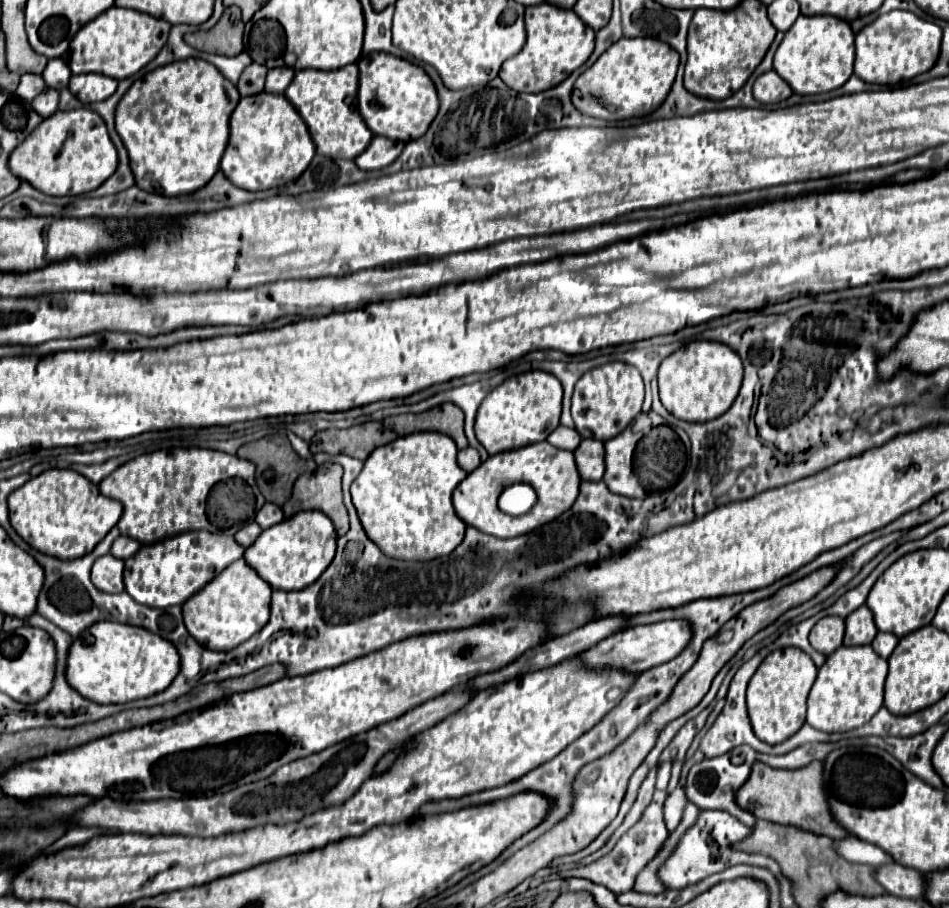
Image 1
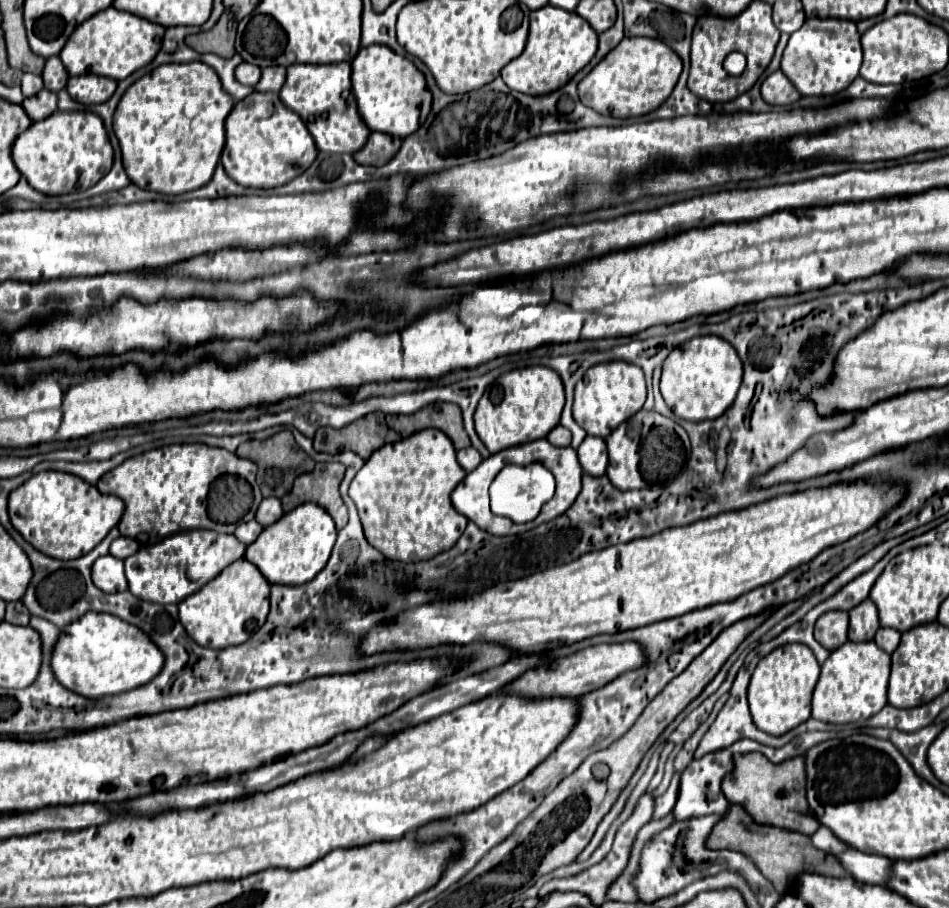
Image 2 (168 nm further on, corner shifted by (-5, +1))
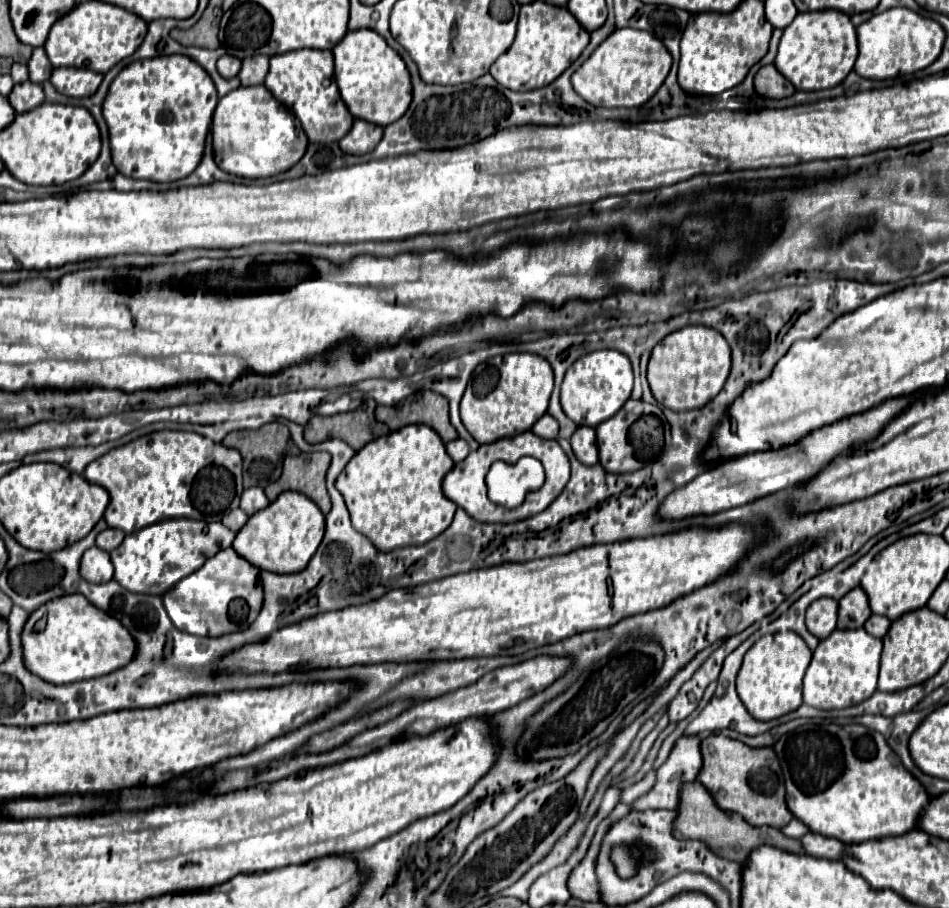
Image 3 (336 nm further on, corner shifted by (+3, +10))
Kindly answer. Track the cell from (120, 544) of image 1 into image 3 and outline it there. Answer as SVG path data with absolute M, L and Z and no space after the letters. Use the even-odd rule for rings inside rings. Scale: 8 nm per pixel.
M108 527L108 529L104 529L104 531L96 537L96 547L104 549L104 551L112 551L112 549L116 549L116 547L124 541L124 537L126 537L126 533Z

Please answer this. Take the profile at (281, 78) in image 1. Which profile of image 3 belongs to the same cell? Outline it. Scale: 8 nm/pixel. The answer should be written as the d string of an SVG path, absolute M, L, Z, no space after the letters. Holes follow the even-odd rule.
M264 55L246 57L242 61L242 71L238 73L238 79L242 81L242 85L262 85L268 73L268 61L270 59Z

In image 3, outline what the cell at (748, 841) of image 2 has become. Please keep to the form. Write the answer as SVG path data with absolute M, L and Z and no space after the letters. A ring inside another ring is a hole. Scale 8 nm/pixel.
M700 781L682 785L680 799L682 799L682 803L678 807L678 819L674 823L676 839L680 837L680 839L700 839L700 841L706 841L714 853L718 853L720 857L726 857L730 861L736 861L736 863L746 863L748 855L756 847L762 847L762 845L772 845L772 847L778 847L778 849L788 851L788 853L804 855L804 847L800 845L800 841L792 839L792 837L786 837L780 829L768 827L768 825L752 827L738 813L720 809L716 805L716 801L712 801L712 793L708 793L708 789L704 789L704 785L700 785Z

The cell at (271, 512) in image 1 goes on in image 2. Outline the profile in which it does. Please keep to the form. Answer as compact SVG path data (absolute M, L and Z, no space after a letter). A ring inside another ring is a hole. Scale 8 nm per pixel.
M264 498L256 510L256 522L262 526L268 526L272 522L276 522L282 516L282 506L278 498Z

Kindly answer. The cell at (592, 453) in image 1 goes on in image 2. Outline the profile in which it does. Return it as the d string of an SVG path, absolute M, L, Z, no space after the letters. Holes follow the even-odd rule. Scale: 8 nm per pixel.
M586 436L578 448L578 460L580 460L584 472L588 472L592 476L604 476L606 466L608 466L608 454L606 454L604 438Z

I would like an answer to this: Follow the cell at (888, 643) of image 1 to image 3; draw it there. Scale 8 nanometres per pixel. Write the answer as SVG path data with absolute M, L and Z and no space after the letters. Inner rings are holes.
M872 615L866 623L864 623L864 629L870 633L870 635L874 635L874 637L878 637L878 639L882 639L886 633L888 633L888 629L890 629L890 619L888 617L880 617L880 615Z

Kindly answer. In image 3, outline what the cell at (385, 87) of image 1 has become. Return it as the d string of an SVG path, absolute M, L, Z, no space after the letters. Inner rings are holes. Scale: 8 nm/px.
M372 29L348 31L332 49L334 77L348 111L356 119L386 127L398 121L412 103L412 81L402 57Z

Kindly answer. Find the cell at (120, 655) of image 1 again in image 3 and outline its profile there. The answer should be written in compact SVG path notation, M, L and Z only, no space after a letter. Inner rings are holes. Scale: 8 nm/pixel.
M64 595L30 613L22 631L26 667L48 683L66 685L122 669L136 657L136 641L110 613L92 605L84 595Z

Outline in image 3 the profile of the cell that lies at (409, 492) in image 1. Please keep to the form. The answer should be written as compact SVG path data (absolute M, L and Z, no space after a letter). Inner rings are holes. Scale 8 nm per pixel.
M406 425L388 437L374 439L364 445L344 467L336 479L336 489L342 493L346 507L352 517L352 525L358 533L366 535L376 549L392 551L406 545L424 545L430 539L438 537L452 523L456 505L444 497L442 479L454 467L454 461L448 457L446 447L440 435L428 425Z

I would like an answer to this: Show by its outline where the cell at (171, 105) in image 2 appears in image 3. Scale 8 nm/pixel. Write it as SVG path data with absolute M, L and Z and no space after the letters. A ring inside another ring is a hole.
M186 55L132 61L112 81L102 113L110 129L112 163L130 179L172 183L188 177L204 155L218 93L204 67Z

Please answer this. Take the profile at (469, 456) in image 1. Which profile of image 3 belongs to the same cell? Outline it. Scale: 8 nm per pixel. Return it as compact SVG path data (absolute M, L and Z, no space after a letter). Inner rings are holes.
M454 439L454 441L446 443L446 451L448 451L448 455L450 455L456 463L458 463L458 461L464 461L466 455L470 453L468 443L466 443L464 439Z

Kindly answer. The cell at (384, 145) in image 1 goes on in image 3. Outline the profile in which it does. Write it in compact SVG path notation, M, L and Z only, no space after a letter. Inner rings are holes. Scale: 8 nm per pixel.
M356 119L348 135L340 141L340 149L348 155L364 155L370 153L382 141L384 129L380 125L372 125L368 121Z

